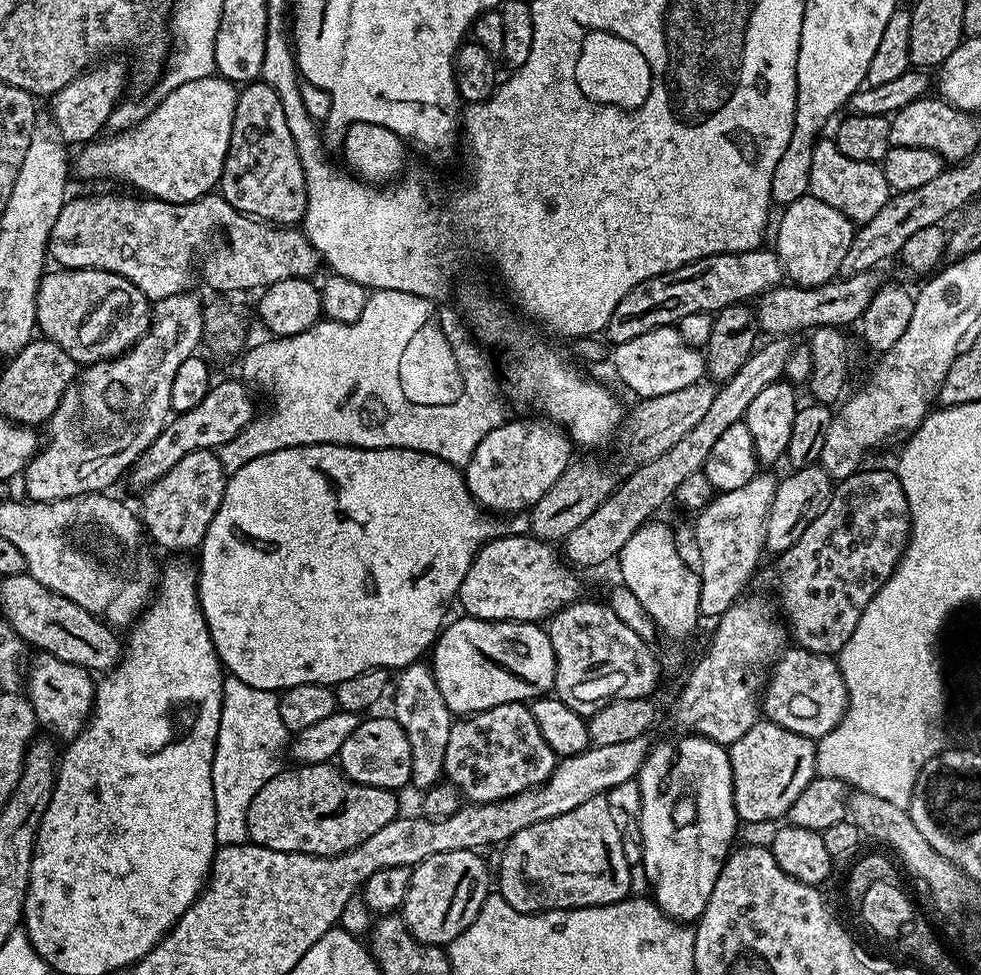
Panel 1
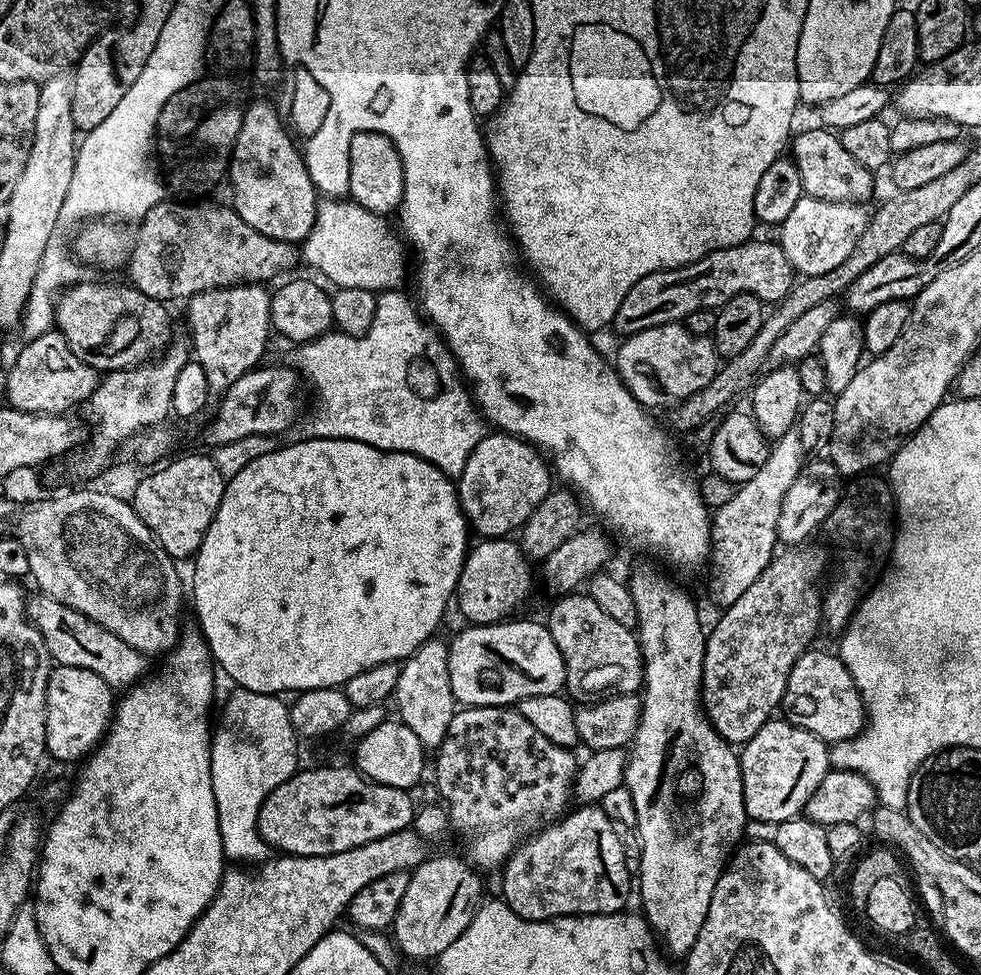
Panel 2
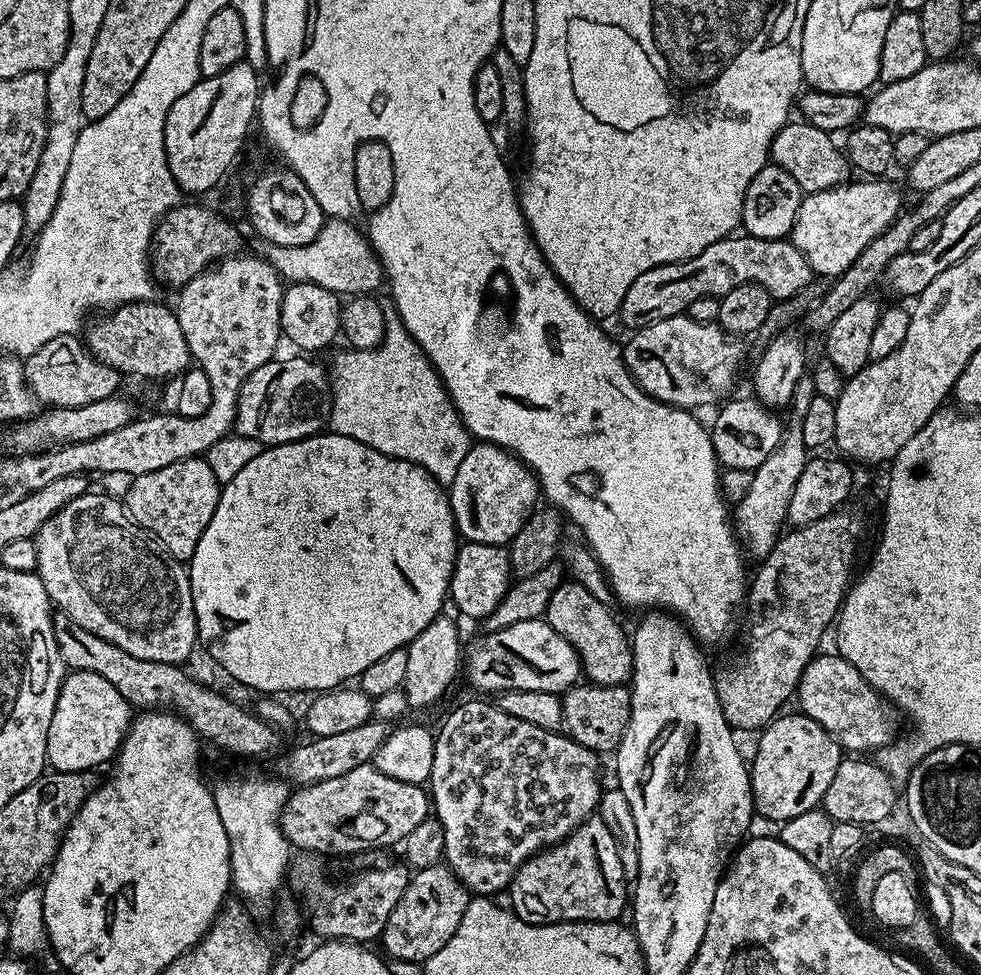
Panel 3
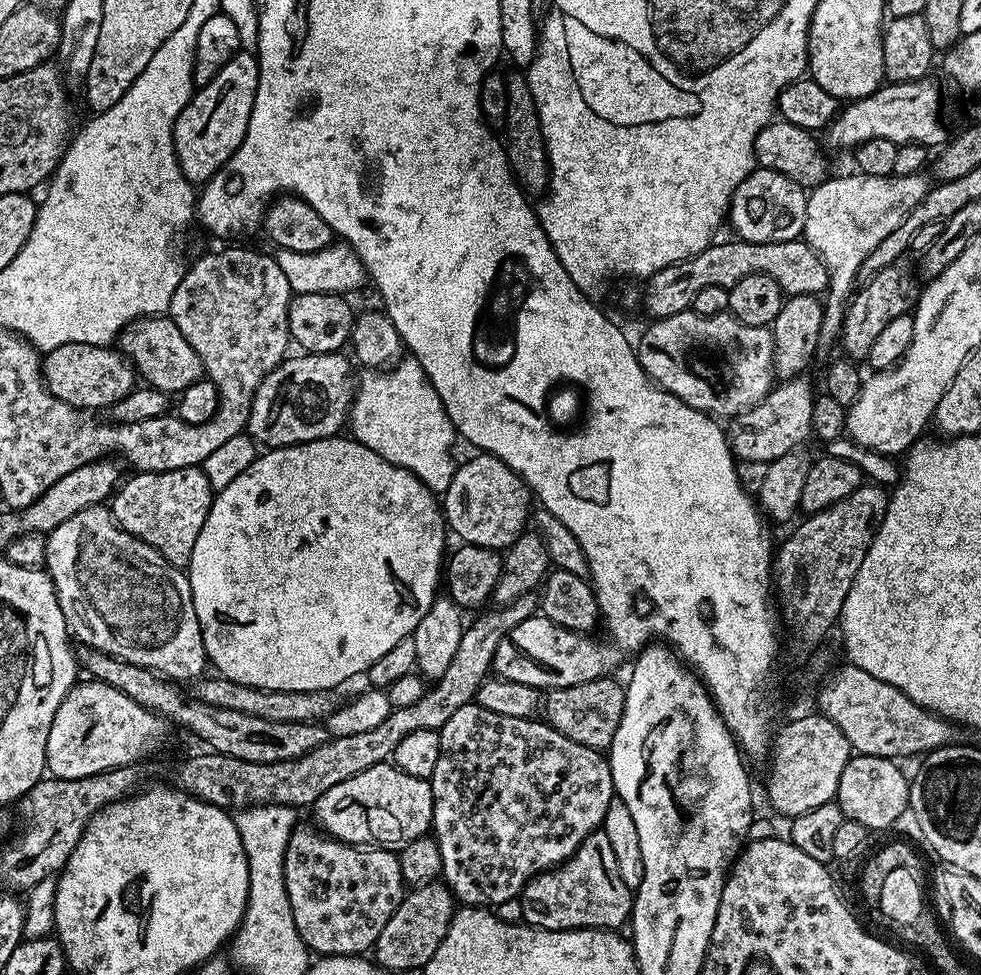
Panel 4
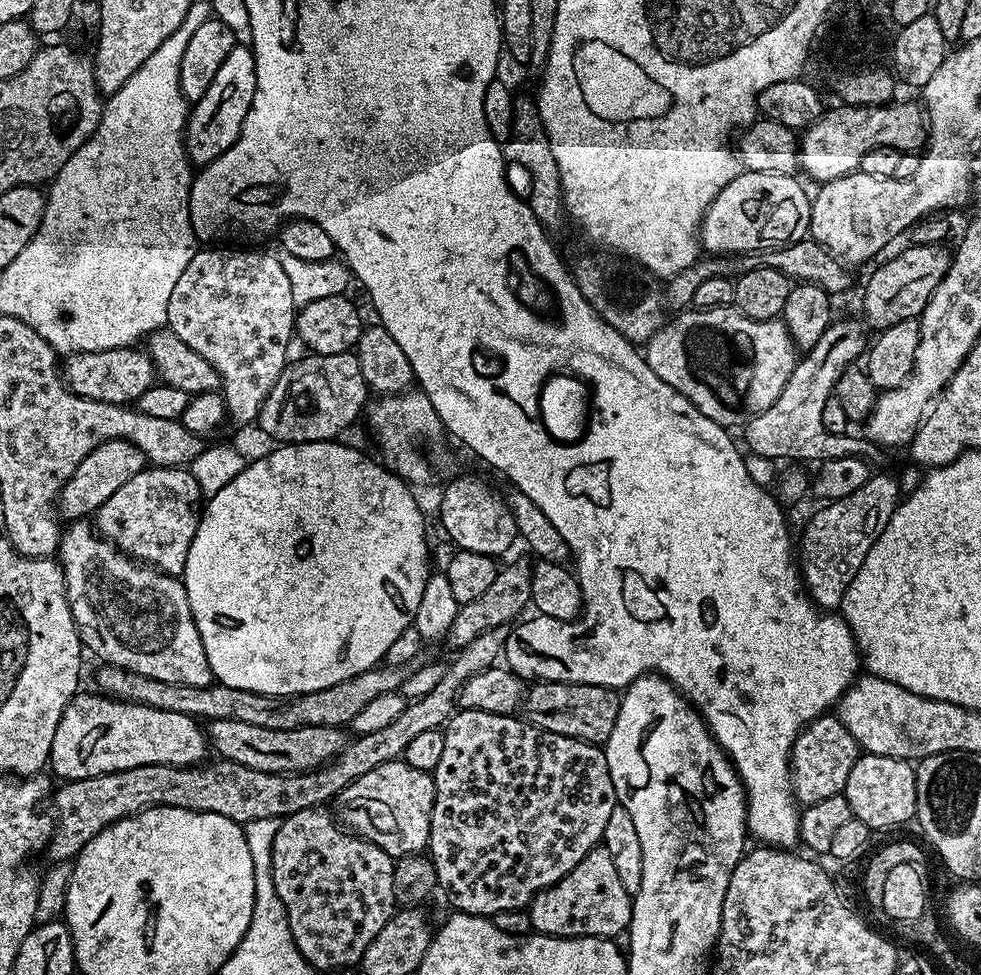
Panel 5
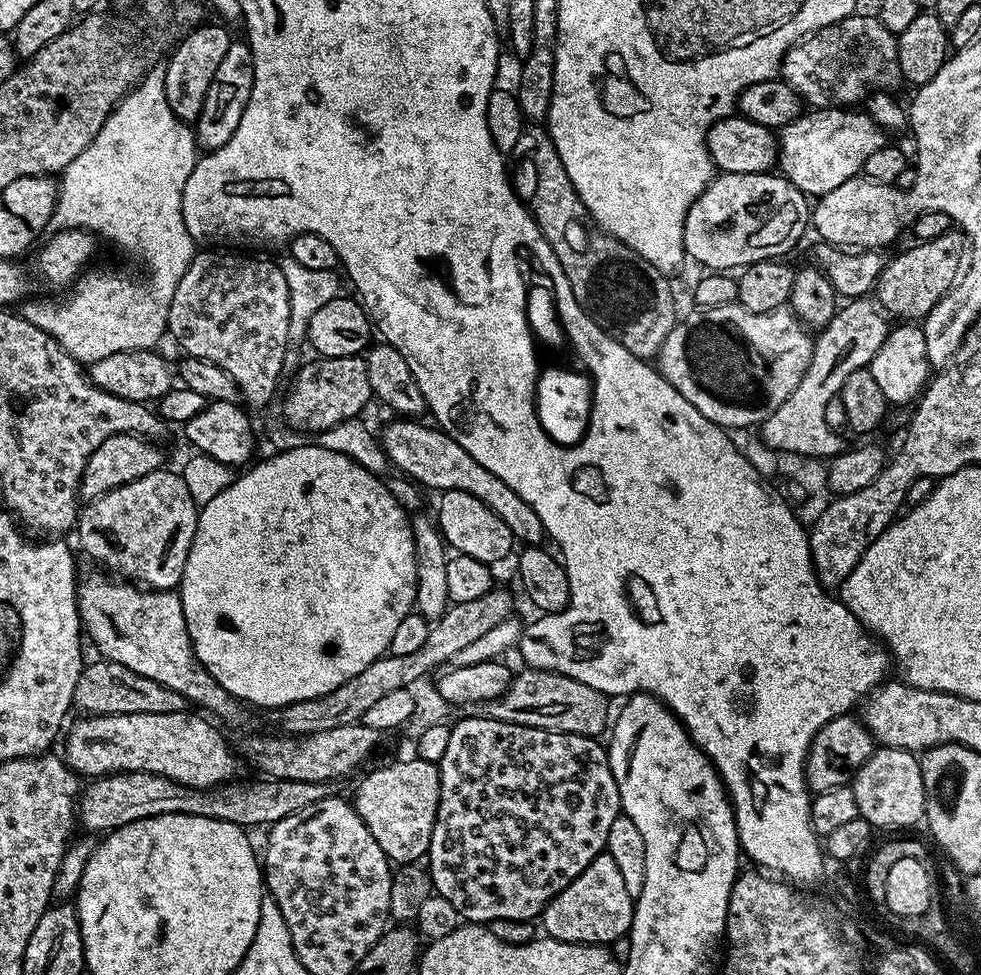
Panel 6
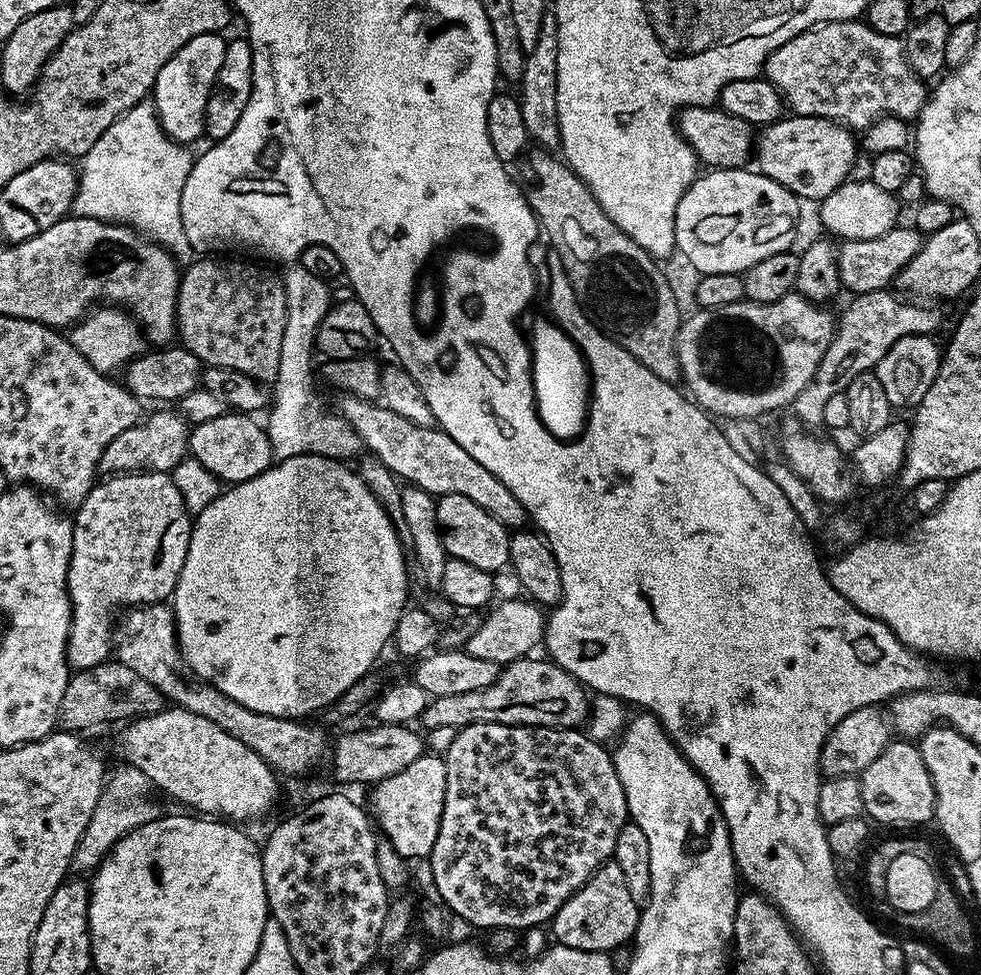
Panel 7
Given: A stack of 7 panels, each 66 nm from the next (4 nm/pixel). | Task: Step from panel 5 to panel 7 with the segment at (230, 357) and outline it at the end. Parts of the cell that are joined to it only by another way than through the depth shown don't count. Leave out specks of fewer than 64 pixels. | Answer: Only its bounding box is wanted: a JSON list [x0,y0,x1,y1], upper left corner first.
[176,254,286,382]

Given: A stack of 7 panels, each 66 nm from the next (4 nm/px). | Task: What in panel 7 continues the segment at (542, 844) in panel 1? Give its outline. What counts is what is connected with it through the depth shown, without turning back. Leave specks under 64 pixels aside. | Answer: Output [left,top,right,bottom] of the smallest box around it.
[550,858,641,953]

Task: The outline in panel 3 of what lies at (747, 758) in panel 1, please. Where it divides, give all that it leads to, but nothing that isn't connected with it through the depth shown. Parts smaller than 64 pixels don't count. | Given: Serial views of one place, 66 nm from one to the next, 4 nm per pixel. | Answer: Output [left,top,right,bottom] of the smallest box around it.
[750,714,842,822]

